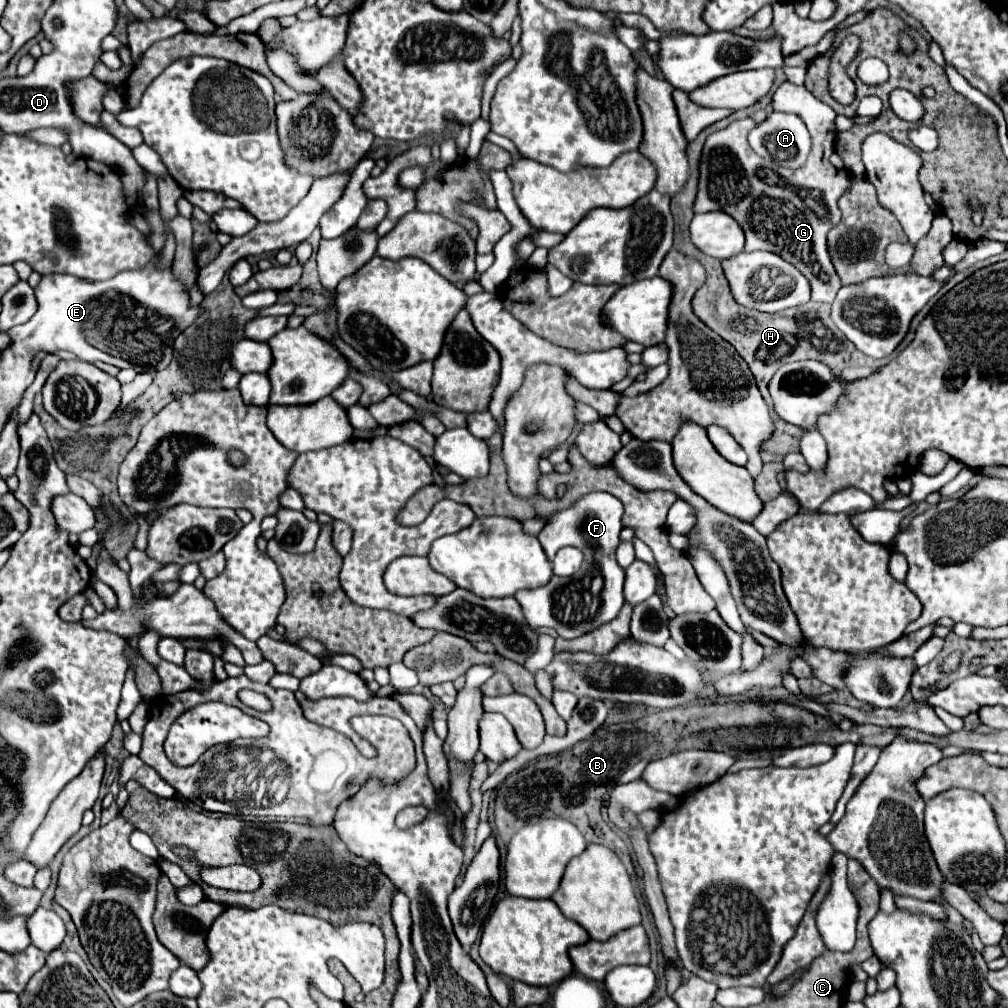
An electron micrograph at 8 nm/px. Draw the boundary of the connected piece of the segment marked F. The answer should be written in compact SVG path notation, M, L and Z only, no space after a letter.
M587 493L567 509L555 511L549 517L547 525L539 533L539 543L543 547L557 547L557 545L581 547L585 559L577 575L571 575L571 577L555 575L547 585L521 591L515 595L533 631L541 627L549 627L549 629L555 629L557 635L565 639L573 639L597 627L599 623L605 623L617 617L625 601L623 599L625 571L619 567L615 559L619 533L623 529L621 515L623 515L623 505L621 501L617 501L617 497L609 493Z

